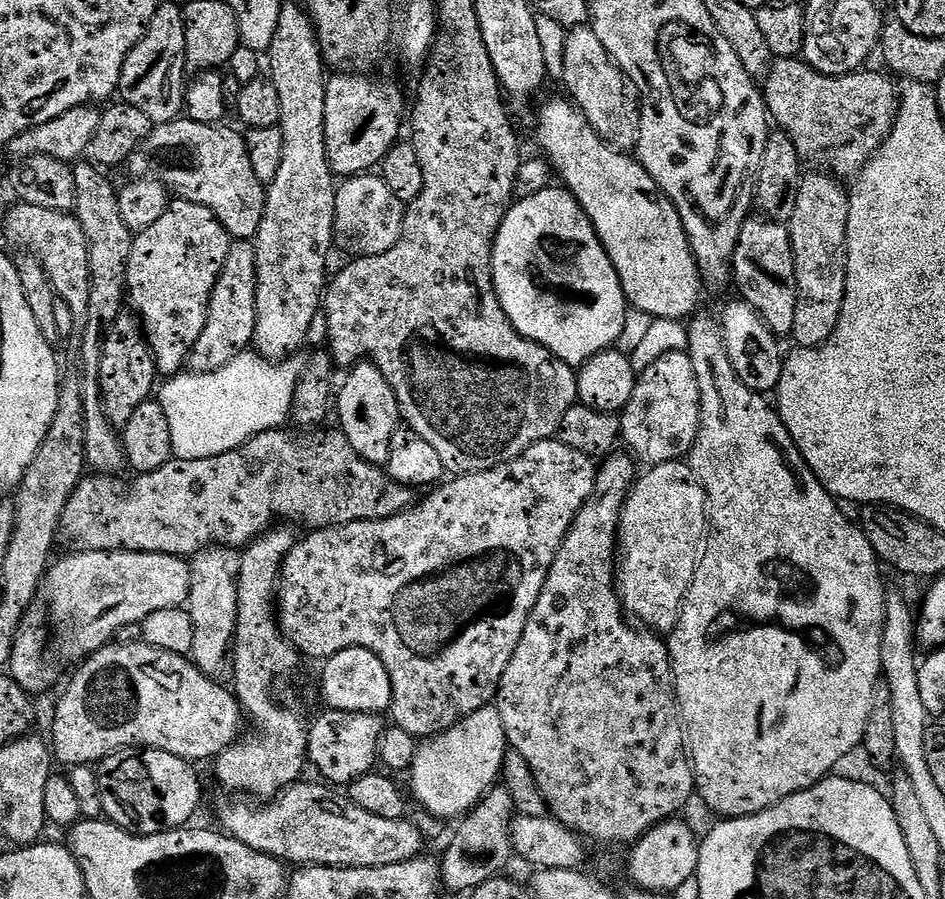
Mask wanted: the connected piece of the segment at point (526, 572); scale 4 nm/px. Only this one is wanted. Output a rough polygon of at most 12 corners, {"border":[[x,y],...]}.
{"border":[[543,440],[289,552],[305,657],[491,705],[597,463]]}

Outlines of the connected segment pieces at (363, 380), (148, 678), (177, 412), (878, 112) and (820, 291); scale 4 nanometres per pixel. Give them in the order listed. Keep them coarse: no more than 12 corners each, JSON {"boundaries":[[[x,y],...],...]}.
{"boundaries":[[[353,364],[334,408],[363,460],[387,465],[400,403],[382,370]],[[111,642],[56,704],[59,763],[212,762],[246,713],[188,656]],[[245,350],[165,379],[172,454],[201,460],[274,432],[301,365]],[[773,59],[762,80],[801,161],[855,177],[896,121],[891,75]],[[800,181],[787,225],[800,291],[791,339],[832,337],[846,294],[850,192]]]}

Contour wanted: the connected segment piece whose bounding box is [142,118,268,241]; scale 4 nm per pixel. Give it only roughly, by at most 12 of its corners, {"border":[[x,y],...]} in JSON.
{"border":[[189,118],[153,127],[142,156],[179,199],[252,240],[268,193],[247,142]]}

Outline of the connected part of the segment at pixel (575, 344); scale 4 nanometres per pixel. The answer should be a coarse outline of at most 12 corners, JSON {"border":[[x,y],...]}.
{"border":[[551,186],[509,208],[492,281],[514,330],[582,365],[630,305]]}

